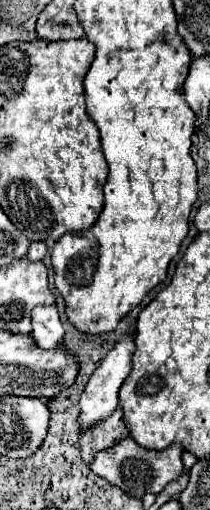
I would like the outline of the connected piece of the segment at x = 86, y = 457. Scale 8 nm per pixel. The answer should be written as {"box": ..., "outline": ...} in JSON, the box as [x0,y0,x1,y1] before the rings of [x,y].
{"box":[81,408,129,464],"outline":[[[117,408],[107,420],[103,420],[103,424],[93,426],[91,430],[87,430],[81,436],[81,458],[85,464],[91,464],[91,460],[95,458],[97,452],[103,452],[111,446],[115,446],[119,440],[127,438],[129,432],[123,424],[123,412],[121,408]]]}

